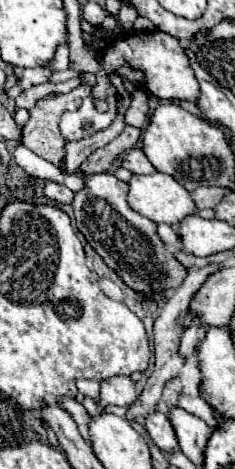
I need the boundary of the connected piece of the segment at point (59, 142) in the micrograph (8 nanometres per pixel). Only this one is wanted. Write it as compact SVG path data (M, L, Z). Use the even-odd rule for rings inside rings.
M81 84L81 86L73 88L73 90L67 92L67 94L59 94L59 92L57 92L57 94L51 94L51 96L47 96L47 98L39 100L39 102L35 104L33 112L29 112L31 116L29 116L27 124L23 126L23 140L21 140L21 142L23 142L29 150L33 150L37 156L41 156L41 158L53 162L53 164L59 166L59 168L65 168L65 144L67 144L67 140L63 138L63 134L61 134L61 130L59 130L59 120L61 120L61 114L63 114L65 110L77 110L77 108L81 106L81 100L83 100L85 96L91 96L91 88L85 86L85 84Z

